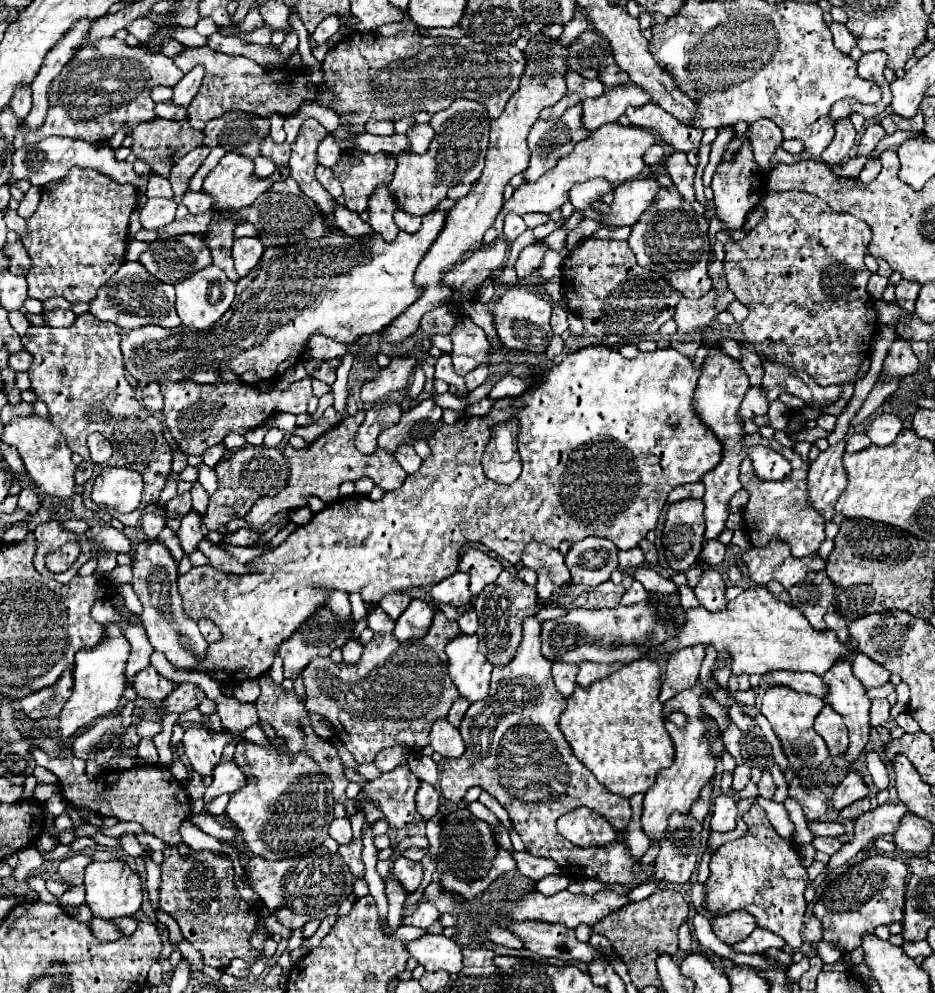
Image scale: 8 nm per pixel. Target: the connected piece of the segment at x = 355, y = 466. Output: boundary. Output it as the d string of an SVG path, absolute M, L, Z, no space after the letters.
M325 432L305 450L295 450L287 444L283 454L289 458L289 464L291 464L291 480L289 480L287 488L283 488L283 492L279 492L277 496L273 496L273 498L265 496L255 502L255 508L251 508L251 512L245 516L245 520L253 528L261 528L277 512L305 506L307 504L305 496L317 496L323 502L331 504L333 500L339 498L339 486L345 480L355 482L359 478L371 478L375 482L375 486L379 486L381 490L397 490L403 484L403 480L407 478L407 472L399 466L399 462L395 460L395 456L391 452L379 448L369 456L361 454L353 444L353 434L343 434L343 432L341 434Z

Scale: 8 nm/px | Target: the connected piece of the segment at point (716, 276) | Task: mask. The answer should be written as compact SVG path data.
M721 256L709 264L709 276L713 280L713 288L703 298L699 298L699 300L681 298L681 302L677 304L673 320L679 326L679 330L677 330L679 334L689 334L693 330L707 328L711 324L711 320L719 312L727 310L729 302L735 300L733 292L727 288Z

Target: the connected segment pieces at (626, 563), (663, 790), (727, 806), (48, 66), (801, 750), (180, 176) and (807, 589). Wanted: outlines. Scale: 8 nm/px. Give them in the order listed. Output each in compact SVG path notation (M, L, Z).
M639 546L619 552L619 568L621 570L633 570L633 568L637 568L641 564L645 564L645 560L643 560L643 552L641 552Z
M693 684L691 688L687 688L685 692L681 692L679 696L671 698L667 704L663 704L663 720L667 720L669 714L673 712L681 712L687 716L687 726L685 728L677 728L675 724L671 724L669 720L665 722L665 728L669 732L669 736L673 738L675 744L675 762L669 770L659 772L657 782L653 784L653 788L649 788L649 792L645 794L645 802L643 802L643 830L645 834L651 838L655 836L657 840L663 838L663 832L667 828L667 818L671 816L671 812L689 812L691 804L697 800L699 790L703 788L703 784L707 784L713 774L715 774L715 756L711 754L711 740L707 736L707 724L703 722L707 716L699 698L701 696L713 696L713 692L705 686L705 684Z
M725 794L717 796L713 802L711 830L713 832L731 832L737 826L737 802Z
M79 20L75 22L67 36L63 36L53 48L51 52L47 52L39 74L35 76L31 88L33 88L33 108L25 120L25 130L35 130L39 128L39 124L43 124L43 116L47 114L47 88L53 82L55 76L59 76L61 68L73 58L73 54L83 46L83 40L87 36L87 32L91 30L91 22L93 20Z
M773 686L765 692L763 700L761 700L761 714L769 720L773 732L777 734L777 738L781 740L783 752L787 756L787 770L785 770L785 778L793 778L799 770L809 768L809 766L821 766L827 758L829 758L829 750L823 744L823 738L817 736L817 732L813 730L813 722L815 716L821 712L823 708L823 700L819 700L817 696L807 696L807 694L799 694L791 688L785 686Z
M199 146L199 148L193 150L193 154L187 154L187 156L183 156L183 160L179 160L177 164L173 164L169 180L171 180L173 192L177 196L181 196L187 190L189 180L193 178L193 174L197 172L197 168L203 164L203 160L207 158L207 154L209 154L209 148L207 146Z
M809 572L801 584L795 584L789 594L795 608L799 608L815 630L825 630L825 612L833 602L833 584L825 572Z

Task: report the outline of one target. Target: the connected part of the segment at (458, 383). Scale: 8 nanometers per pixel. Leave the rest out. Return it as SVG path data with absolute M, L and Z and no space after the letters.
M443 354L443 356L437 358L437 364L435 364L435 378L447 382L448 385L453 384L457 388L458 398L467 398L469 391L466 387L465 378L453 372L451 356L449 356L449 354Z

